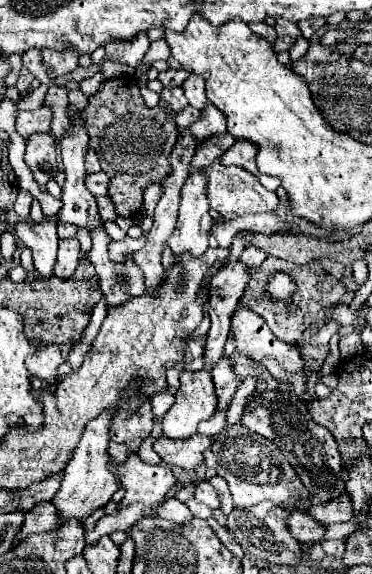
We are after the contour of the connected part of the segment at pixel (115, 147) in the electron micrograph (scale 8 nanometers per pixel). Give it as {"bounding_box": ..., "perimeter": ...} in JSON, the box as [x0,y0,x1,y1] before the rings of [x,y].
{"bounding_box":[81,76,177,216],"perimeter":[[[129,76],[105,80],[97,94],[89,98],[85,110],[81,110],[91,138],[89,146],[97,152],[103,172],[109,176],[109,196],[119,216],[135,216],[143,208],[143,190],[163,180],[167,166],[161,166],[159,160],[165,160],[175,146],[175,116],[177,112],[163,100],[155,108],[149,108],[139,94],[137,82],[129,80]]]}

